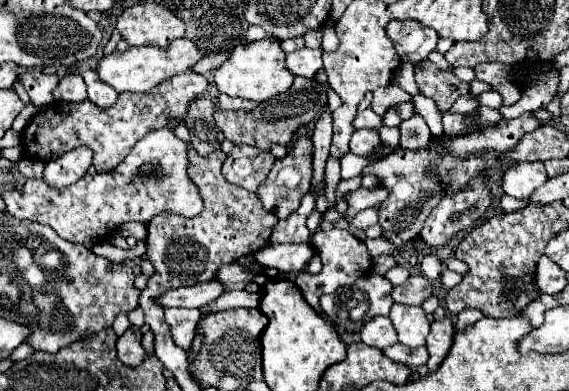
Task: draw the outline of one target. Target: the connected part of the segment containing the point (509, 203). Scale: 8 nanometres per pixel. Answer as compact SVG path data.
M503 196L503 202L501 202L501 206L503 206L505 212L514 212L521 208L525 208L528 204L528 199L515 200L515 198L511 198L511 196Z

